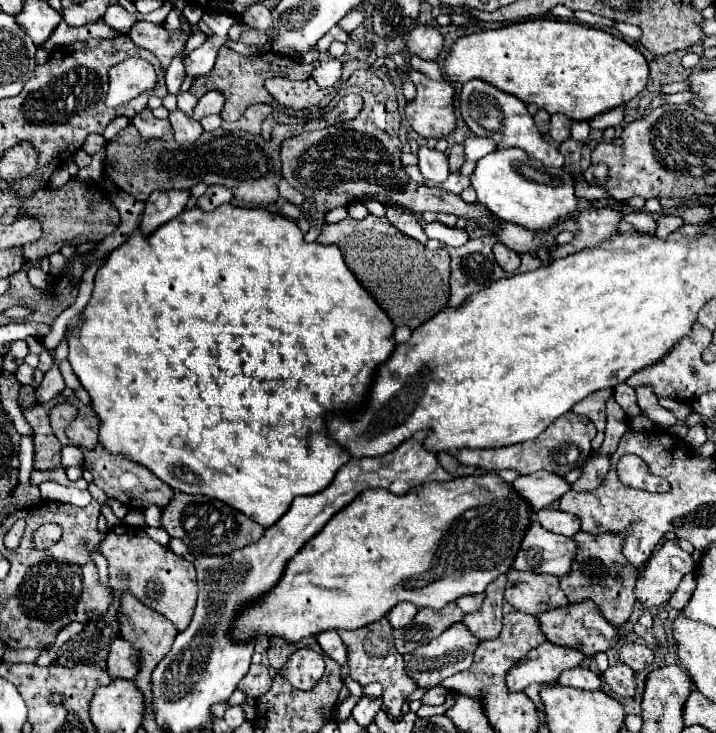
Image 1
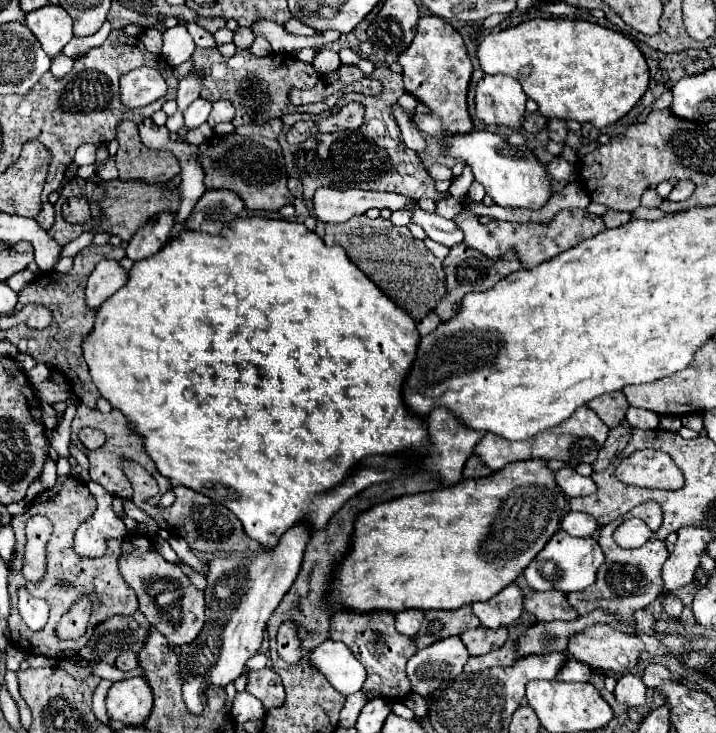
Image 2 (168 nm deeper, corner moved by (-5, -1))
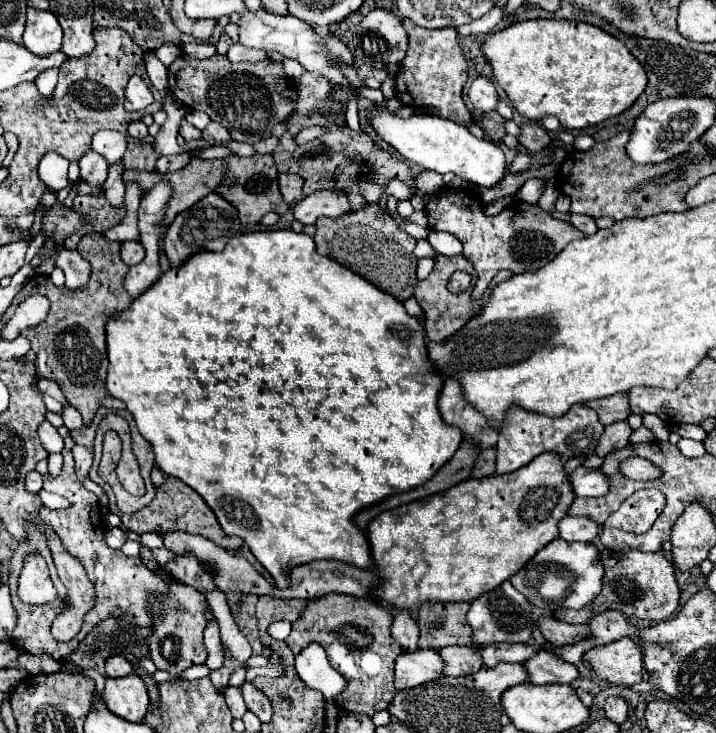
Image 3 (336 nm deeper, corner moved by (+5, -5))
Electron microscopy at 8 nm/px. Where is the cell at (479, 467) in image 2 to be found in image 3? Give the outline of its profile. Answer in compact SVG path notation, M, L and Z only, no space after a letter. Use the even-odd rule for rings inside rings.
M494 448L484 450L478 456L478 460L474 464L474 470L472 470L474 478L482 478L482 476L488 476L488 474L494 474Z

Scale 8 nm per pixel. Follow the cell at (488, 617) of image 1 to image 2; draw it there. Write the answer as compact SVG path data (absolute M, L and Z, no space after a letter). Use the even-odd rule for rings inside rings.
M480 626L476 630L464 632L460 638L462 638L462 644L466 646L466 650L470 652L470 656L482 656L482 654L502 648L508 640L508 630L502 628L502 630L492 632L492 630L482 630L482 626Z

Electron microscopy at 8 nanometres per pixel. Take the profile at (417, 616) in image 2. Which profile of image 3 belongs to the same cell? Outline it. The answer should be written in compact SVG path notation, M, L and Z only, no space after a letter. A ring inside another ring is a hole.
M402 610L394 616L392 638L408 652L418 648L418 624L406 610Z

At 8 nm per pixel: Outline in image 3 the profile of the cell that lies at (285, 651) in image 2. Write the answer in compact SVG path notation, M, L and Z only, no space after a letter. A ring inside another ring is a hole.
M334 592L308 604L302 616L292 622L286 644L294 654L312 642L324 646L330 664L348 680L348 688L336 698L336 704L346 712L374 716L376 712L386 710L396 696L394 664L404 650L390 636L392 620L392 614L372 600Z

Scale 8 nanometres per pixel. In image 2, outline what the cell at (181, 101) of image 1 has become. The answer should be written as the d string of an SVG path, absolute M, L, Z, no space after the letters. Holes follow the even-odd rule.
M198 98L196 102L190 104L190 108L184 112L184 122L186 128L196 128L208 120L208 114L212 110L212 104L206 102L204 98Z

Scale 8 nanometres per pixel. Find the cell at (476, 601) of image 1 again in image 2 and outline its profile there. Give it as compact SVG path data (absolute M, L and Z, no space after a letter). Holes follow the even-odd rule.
M512 582L490 600L472 604L472 610L480 618L480 622L490 630L498 630L502 626L510 628L518 624L522 618L522 612L524 612L522 600L524 600L524 592L520 590L518 584Z

